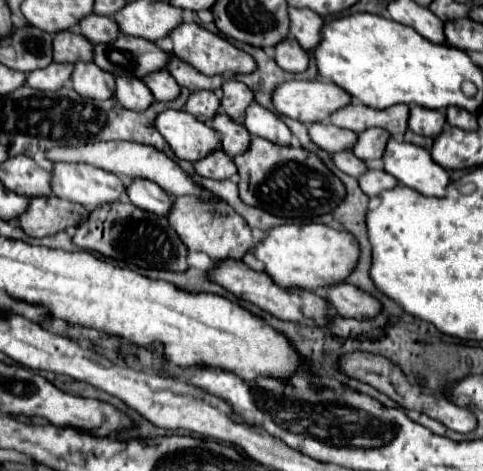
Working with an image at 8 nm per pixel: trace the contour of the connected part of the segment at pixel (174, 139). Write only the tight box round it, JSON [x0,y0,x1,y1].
[154,109,220,161]

